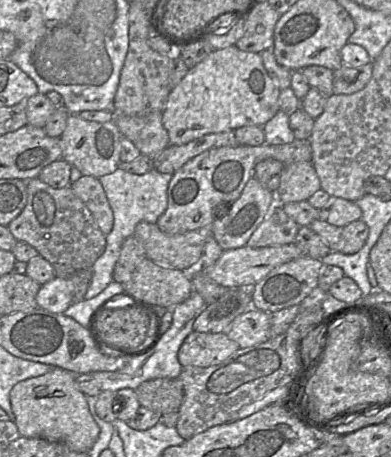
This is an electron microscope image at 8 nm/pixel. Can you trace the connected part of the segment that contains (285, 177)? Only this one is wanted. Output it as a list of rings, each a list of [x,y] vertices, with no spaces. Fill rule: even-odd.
[[[312,162],[286,165],[281,175],[280,185],[275,192],[276,203],[307,201],[320,189],[320,180]]]

